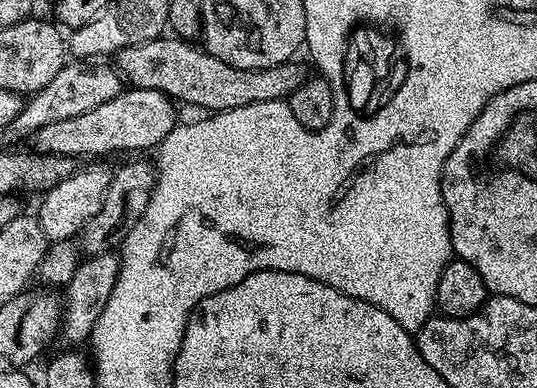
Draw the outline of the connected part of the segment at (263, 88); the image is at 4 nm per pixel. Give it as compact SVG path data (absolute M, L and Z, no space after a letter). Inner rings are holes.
M161 36L117 50L114 66L129 87L157 90L177 103L189 102L192 106L201 106L204 112L242 108L246 104L260 108L265 104L276 104L272 102L283 103L295 90L302 88L302 84L310 77L300 60L289 60L274 64L274 68L261 70L234 68L226 64L226 60L218 60L218 56L208 53L199 45L175 36Z

